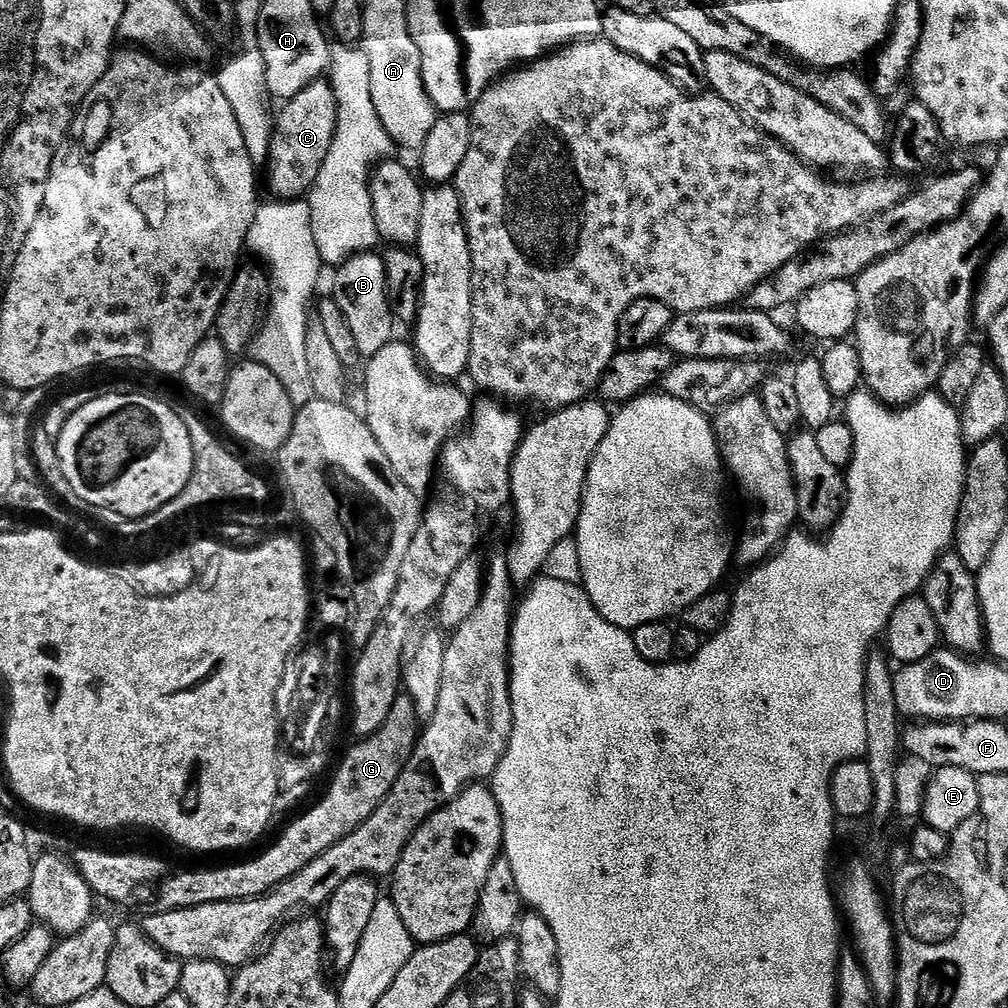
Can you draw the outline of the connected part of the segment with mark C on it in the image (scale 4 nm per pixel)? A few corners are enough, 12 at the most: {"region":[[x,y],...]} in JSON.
{"region":[[318,79],[281,108],[268,188],[307,197],[330,154],[334,90]]}

